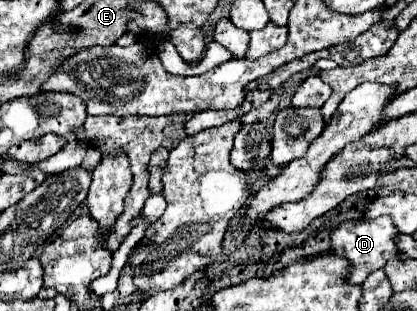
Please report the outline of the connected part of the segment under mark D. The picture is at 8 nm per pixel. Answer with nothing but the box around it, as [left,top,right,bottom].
[328,218,400,284]

